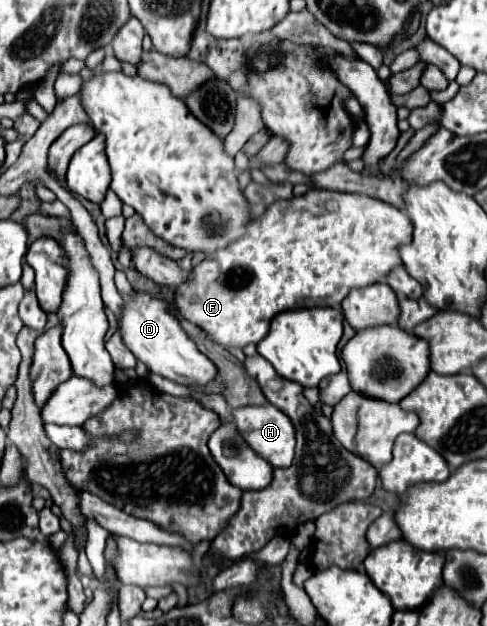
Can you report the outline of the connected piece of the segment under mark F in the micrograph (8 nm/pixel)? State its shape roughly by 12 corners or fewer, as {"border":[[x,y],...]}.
{"border":[[362,193],[272,203],[174,293],[222,347],[340,309],[412,221]]}

